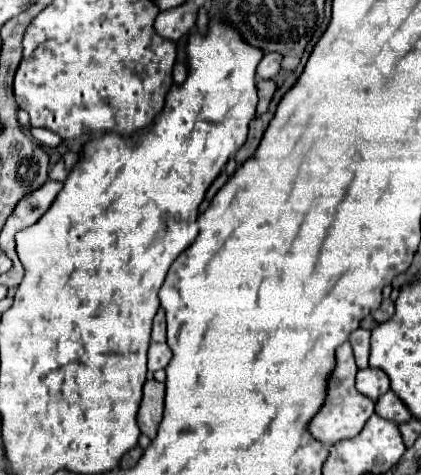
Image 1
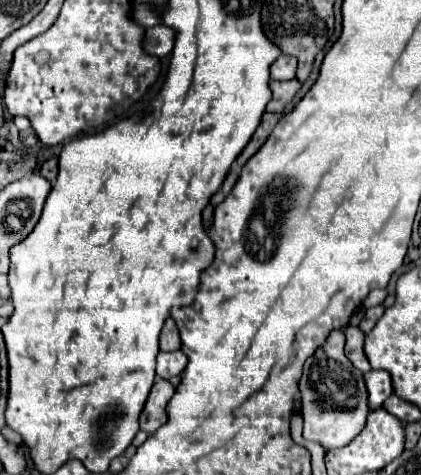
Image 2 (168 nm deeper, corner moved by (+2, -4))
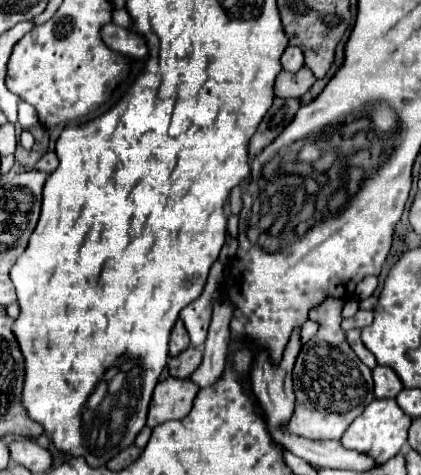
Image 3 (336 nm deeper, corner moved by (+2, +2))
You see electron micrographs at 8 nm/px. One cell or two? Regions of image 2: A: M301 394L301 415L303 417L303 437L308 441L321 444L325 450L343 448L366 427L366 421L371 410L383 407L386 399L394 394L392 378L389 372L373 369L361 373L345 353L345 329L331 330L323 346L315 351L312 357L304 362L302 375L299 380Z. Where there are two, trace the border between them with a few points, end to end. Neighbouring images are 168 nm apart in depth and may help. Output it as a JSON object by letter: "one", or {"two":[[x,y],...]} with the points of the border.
{"A":{"two":[[363,373],[368,406],[371,409]]}}

